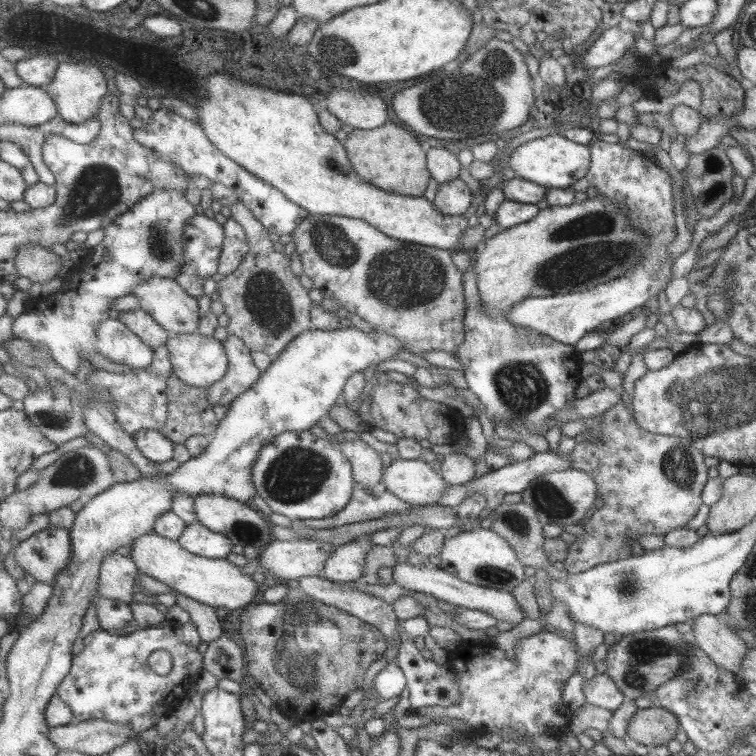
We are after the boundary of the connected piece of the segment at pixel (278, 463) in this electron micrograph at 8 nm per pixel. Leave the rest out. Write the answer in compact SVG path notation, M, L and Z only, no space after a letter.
M311 430L287 431L265 445L254 464L254 483L259 498L263 498L272 512L289 519L320 519L337 515L351 499L357 484L354 482L354 466L342 449L325 438L318 438Z

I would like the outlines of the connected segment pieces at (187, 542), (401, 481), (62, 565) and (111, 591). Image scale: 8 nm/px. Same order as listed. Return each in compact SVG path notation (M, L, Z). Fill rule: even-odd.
M199 521L187 525L178 542L185 550L207 558L225 558L234 545L225 534L214 532Z
M393 459L384 469L381 480L385 491L389 491L415 506L436 504L438 498L443 494L444 488L449 485L441 478L435 465L419 459Z
M51 526L22 540L14 549L15 558L25 572L54 586L58 574L70 565L73 544L71 529Z
M111 553L104 558L100 574L99 597L122 600L131 604L136 592L138 564L130 556Z

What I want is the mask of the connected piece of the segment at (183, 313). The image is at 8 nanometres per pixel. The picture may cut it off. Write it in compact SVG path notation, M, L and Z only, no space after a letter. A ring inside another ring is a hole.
M155 276L149 278L149 280L143 280L143 282L135 288L134 296L140 299L140 308L145 310L172 336L193 334L199 330L199 324L201 324L203 318L199 300L194 295L188 294L176 279Z

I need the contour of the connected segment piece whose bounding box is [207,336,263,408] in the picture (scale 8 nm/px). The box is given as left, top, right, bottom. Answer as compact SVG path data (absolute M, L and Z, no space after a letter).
M228 336L225 341L230 366L225 377L209 386L210 400L214 405L230 408L233 402L258 384L262 370L255 364L252 350L239 337Z

